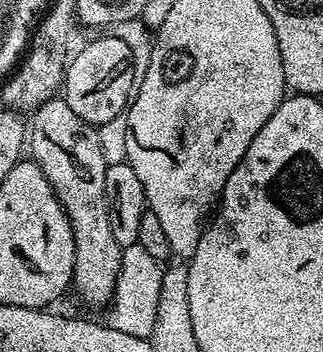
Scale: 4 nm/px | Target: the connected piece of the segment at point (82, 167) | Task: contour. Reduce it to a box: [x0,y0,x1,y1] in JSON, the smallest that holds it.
[30,98,122,309]

